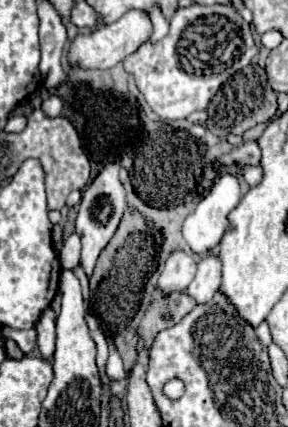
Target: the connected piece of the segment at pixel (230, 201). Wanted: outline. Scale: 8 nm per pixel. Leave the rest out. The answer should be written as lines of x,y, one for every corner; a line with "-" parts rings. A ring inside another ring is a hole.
230,173
220,175
220,177
212,183
212,187
200,197
198,207
186,217
184,227
182,227
184,239
188,241
188,245
190,245
190,249
192,249
194,253
206,255
210,249
214,249
214,247
220,243
220,239
222,239
222,235
224,235
226,227
228,227
228,213
238,205
240,197
242,197
242,193
240,193
240,183
238,183
236,175
230,175

